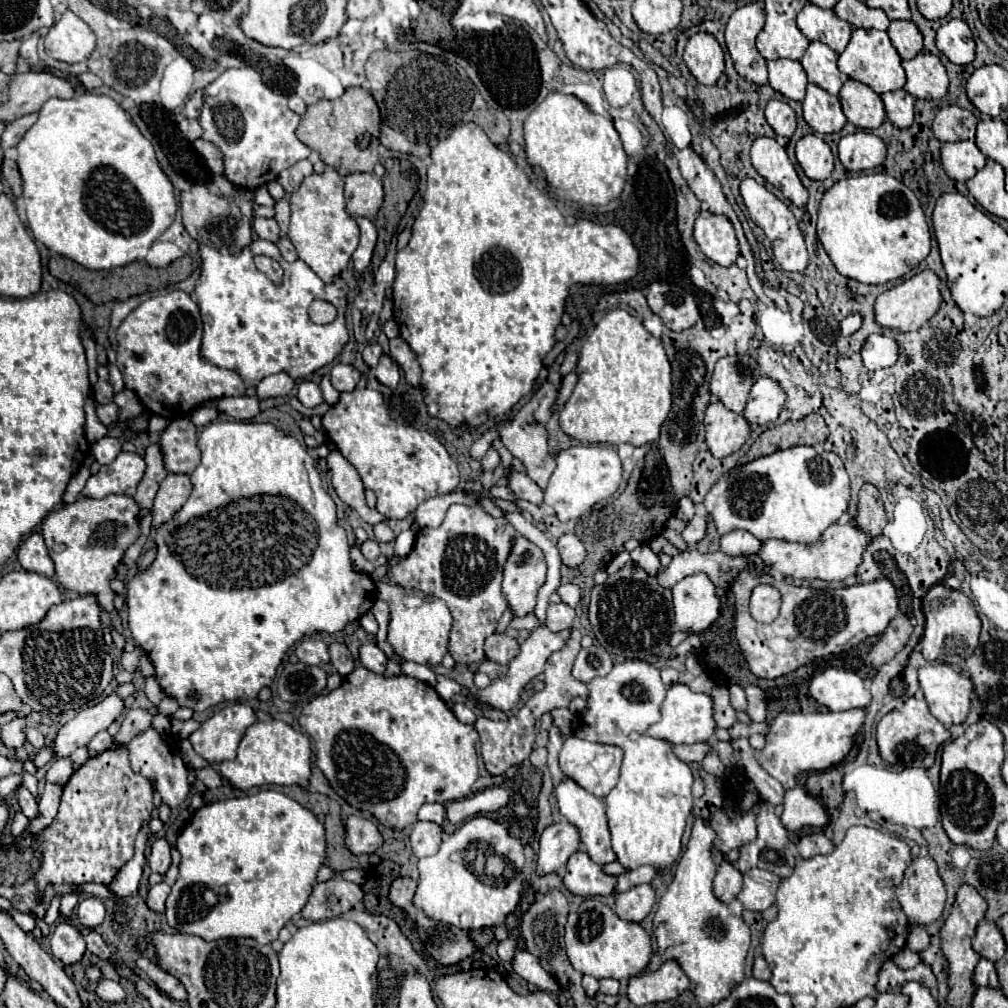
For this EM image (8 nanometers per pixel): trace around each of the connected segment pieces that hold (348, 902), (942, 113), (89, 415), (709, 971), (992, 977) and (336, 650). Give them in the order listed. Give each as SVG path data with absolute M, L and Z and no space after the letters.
M332 877L330 881L316 883L312 895L302 909L302 917L310 921L322 921L330 917L340 917L350 911L364 897L362 889L342 877Z
M944 107L934 117L934 135L938 141L974 141L976 133L976 117L968 109L960 107Z
M92 391L88 393L88 399L86 399L84 409L86 409L86 439L88 439L90 443L94 443L94 441L106 437L108 427L102 425L102 423L98 421L98 417L96 417L96 403L94 403L94 399L92 399Z
M698 819L694 823L692 829L692 837L688 841L686 851L682 853L680 861L676 863L676 873L674 873L674 881L668 885L668 891L664 893L664 897L660 899L658 911L654 915L654 927L656 927L656 939L658 941L678 941L676 945L670 945L664 951L656 951L660 961L678 961L680 969L688 975L688 979L696 985L696 1003L700 1007L710 1007L722 999L726 999L732 991L732 987L736 987L736 983L740 983L744 979L744 959L746 953L750 949L750 929L748 925L742 921L742 917L730 913L728 905L722 903L720 899L716 899L716 895L712 893L712 879L716 873L716 865L710 857L710 849L714 843L716 833L708 827L708 819Z
M980 959L976 969L974 969L972 981L978 987L996 987L998 985L998 975L996 975L994 963L988 961L988 959Z
M330 643L328 645L328 653L330 653L330 663L336 667L336 671L342 677L346 677L354 669L354 659L352 659L350 651L346 649L346 645L342 645L342 643Z

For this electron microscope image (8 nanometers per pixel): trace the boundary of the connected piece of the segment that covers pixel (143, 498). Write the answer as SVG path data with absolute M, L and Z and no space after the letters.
M150 445L146 449L144 461L146 461L146 473L144 473L144 477L138 483L138 489L134 493L134 499L136 499L136 503L140 507L140 511L138 511L138 517L140 519L144 519L144 515L152 509L152 501L156 497L156 491L158 491L162 479L168 473L164 469L164 463L162 463L162 455L160 455L158 445Z

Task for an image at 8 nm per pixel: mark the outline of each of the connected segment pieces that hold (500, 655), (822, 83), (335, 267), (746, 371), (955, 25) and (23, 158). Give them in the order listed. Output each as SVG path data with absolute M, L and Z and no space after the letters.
M494 633L494 635L486 637L484 651L486 651L488 661L508 665L518 655L518 643L512 637L508 637L506 633L500 633L500 635Z
M812 41L800 63L802 63L810 83L816 83L824 91L838 95L840 87L848 81L848 75L838 71L836 59L838 59L838 55L828 45L824 45L820 41Z
M326 167L322 175L310 175L304 179L302 187L290 197L290 231L288 237L294 243L298 257L316 271L316 275L330 283L348 265L354 249L358 247L360 229L358 223L344 209L344 179L338 171Z
M728 355L718 359L710 379L710 393L716 395L724 407L742 413L750 387L760 377L758 363L748 355Z
M946 21L936 33L936 47L956 65L968 65L974 61L974 39L966 21Z
M82 93L72 99L48 99L40 111L38 111L38 121L26 131L26 135L20 139L16 145L18 149L18 169L22 175L22 185L24 185L24 201L26 201L26 219L28 227L34 235L36 241L44 243L52 253L58 253L62 257L68 257L76 263L80 263L86 269L114 269L122 267L132 261L144 261L150 245L172 225L174 213L176 213L176 199L174 199L174 187L160 169L154 147L152 143L138 131L138 127L130 121L128 113L118 107L114 99L108 95L92 95L92 93Z

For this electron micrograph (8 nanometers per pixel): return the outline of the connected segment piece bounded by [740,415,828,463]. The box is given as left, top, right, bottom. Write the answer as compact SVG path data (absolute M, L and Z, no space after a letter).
M808 415L800 421L786 421L784 425L776 425L766 429L748 449L748 453L740 459L740 463L750 463L752 459L776 453L780 449L796 447L796 445L812 445L818 447L828 437L828 427L820 415Z

